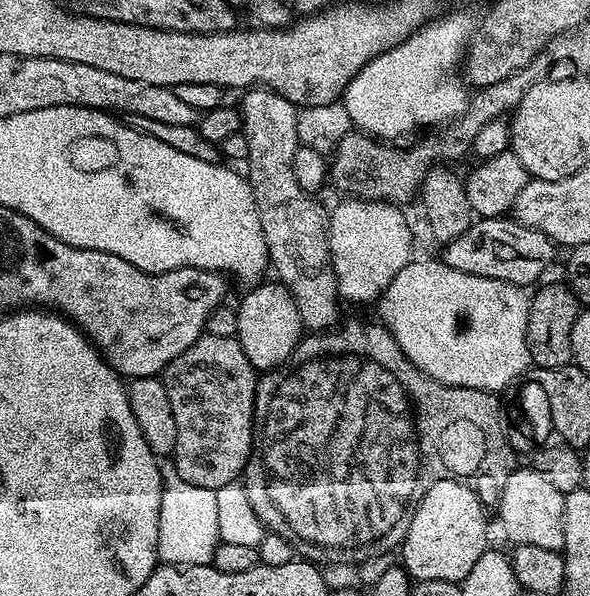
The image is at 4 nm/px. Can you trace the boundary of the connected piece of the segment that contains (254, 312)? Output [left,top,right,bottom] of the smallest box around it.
[236,280,304,372]

